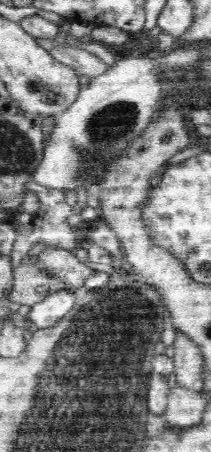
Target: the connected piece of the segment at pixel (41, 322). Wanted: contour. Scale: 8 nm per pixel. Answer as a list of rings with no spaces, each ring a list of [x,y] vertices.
[[[58,290],[48,294],[41,302],[31,306],[27,321],[36,325],[38,329],[55,325],[75,306],[77,294],[69,290]]]

